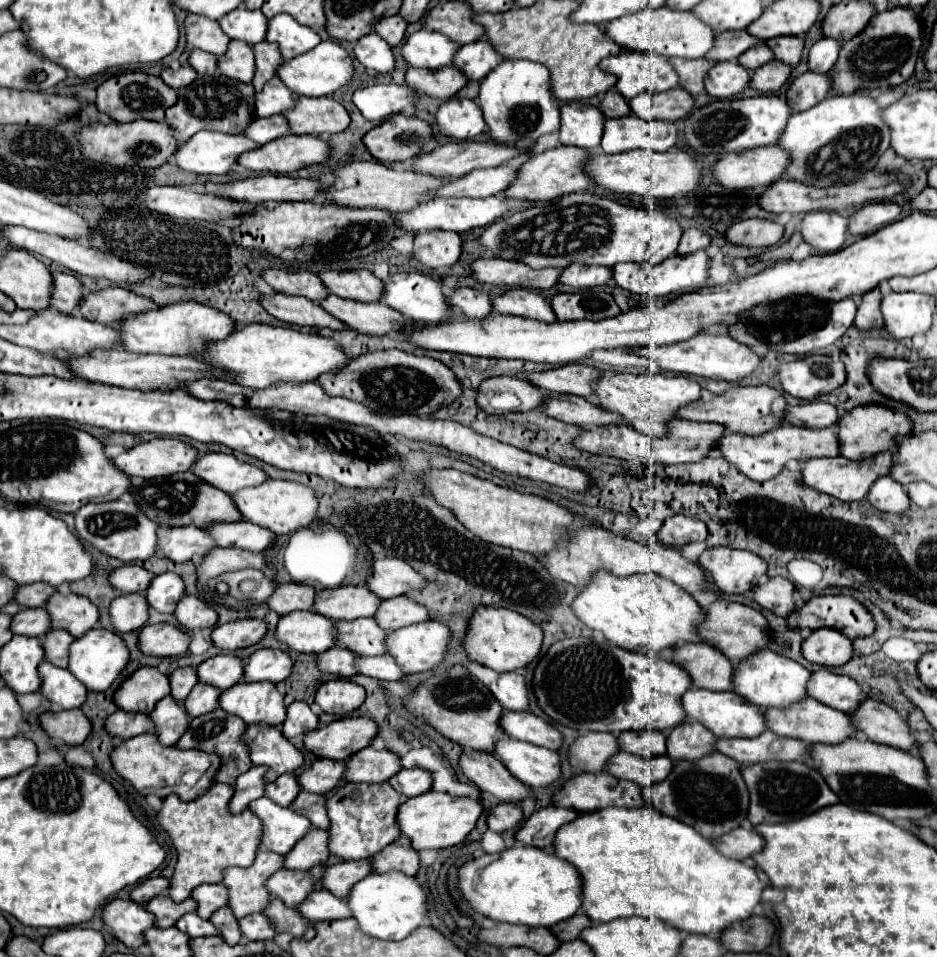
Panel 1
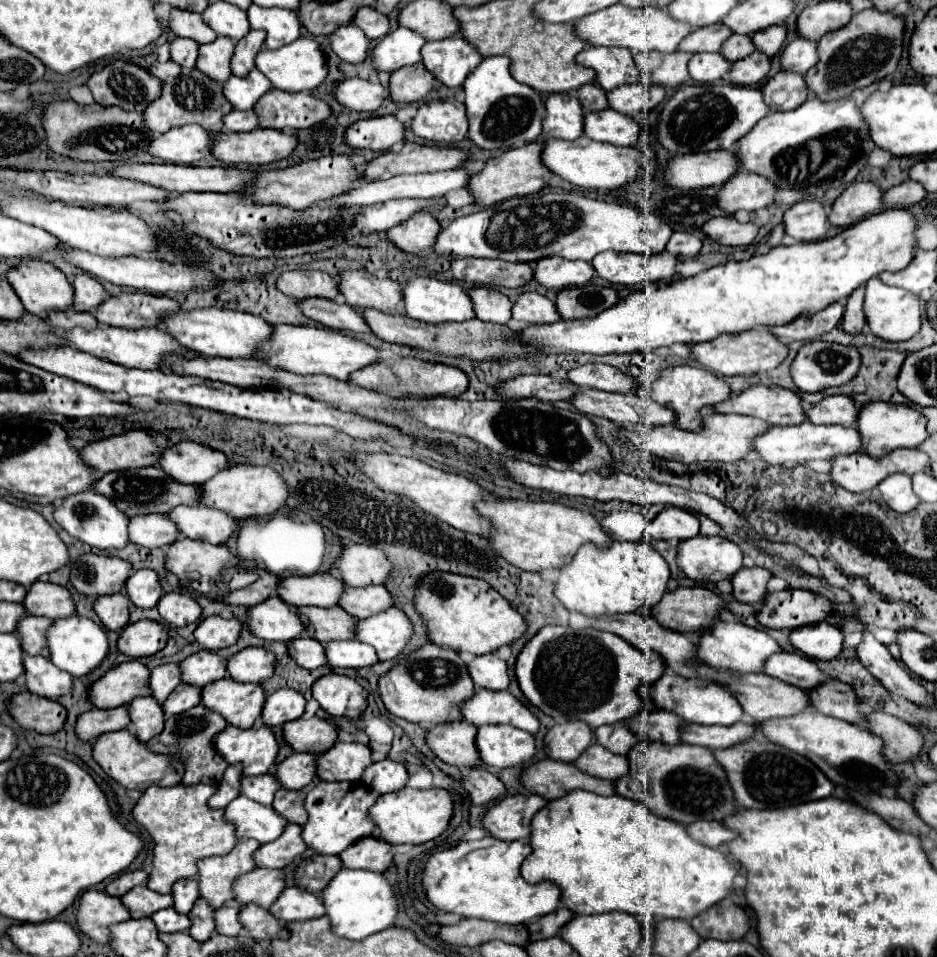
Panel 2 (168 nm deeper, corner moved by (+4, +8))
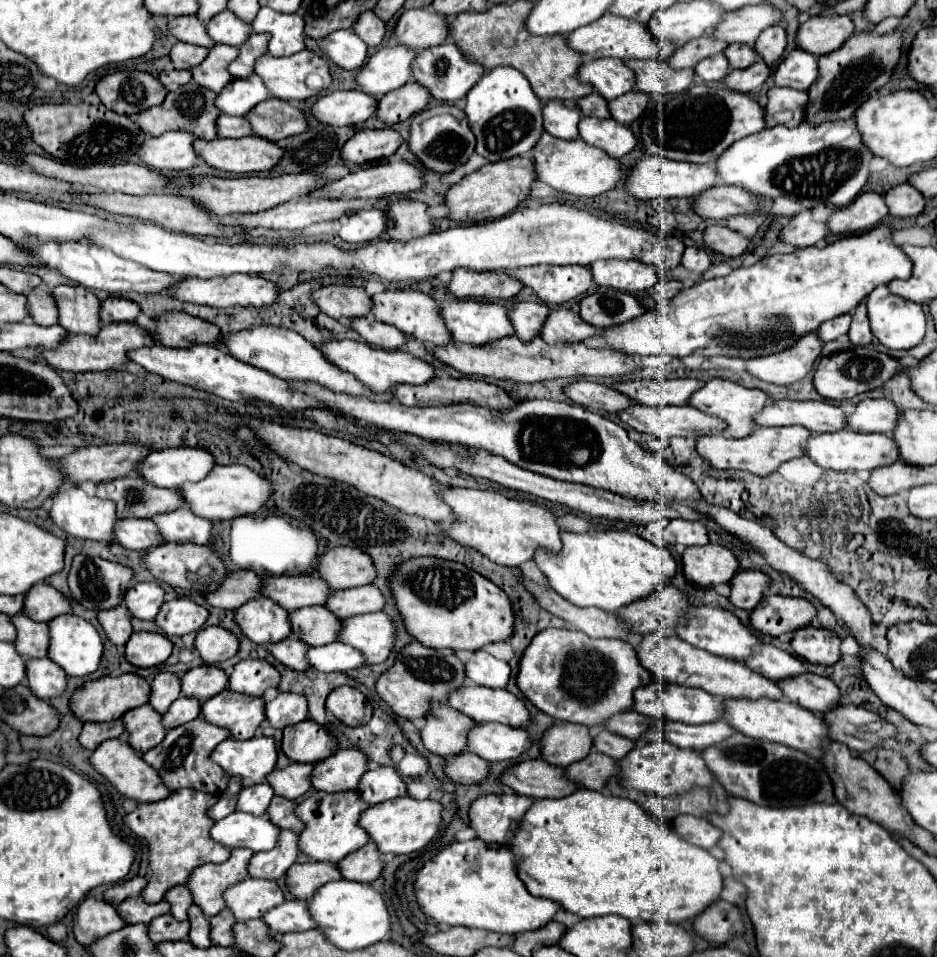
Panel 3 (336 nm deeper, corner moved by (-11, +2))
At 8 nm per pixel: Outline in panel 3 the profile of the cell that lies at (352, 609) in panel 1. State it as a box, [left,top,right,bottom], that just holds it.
[262,574,330,610]

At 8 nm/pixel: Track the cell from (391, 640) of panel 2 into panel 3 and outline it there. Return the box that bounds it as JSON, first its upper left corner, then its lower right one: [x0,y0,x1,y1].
[338,612,394,664]

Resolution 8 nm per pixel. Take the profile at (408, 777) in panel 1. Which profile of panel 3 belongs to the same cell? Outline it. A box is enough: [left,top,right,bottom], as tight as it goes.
[356,766,406,804]

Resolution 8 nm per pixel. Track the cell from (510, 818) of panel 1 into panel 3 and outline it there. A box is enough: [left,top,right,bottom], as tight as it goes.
[444,752,488,784]

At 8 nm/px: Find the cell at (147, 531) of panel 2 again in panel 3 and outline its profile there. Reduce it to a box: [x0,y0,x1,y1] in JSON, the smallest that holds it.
[116,518,164,552]

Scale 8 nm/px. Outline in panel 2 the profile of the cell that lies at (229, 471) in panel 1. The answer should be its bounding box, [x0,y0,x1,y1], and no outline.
[159,440,229,484]

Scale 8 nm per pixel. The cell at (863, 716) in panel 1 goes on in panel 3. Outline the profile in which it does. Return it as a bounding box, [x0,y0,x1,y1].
[776,674,840,714]

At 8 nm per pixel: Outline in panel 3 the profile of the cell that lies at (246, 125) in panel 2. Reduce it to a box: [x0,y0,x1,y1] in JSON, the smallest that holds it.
[216,114,252,138]

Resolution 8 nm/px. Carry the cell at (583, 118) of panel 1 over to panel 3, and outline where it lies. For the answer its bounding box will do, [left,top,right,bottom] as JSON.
[544,100,580,140]

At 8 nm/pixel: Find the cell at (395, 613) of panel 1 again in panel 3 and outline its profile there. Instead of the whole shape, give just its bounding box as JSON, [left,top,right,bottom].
[324,584,386,618]

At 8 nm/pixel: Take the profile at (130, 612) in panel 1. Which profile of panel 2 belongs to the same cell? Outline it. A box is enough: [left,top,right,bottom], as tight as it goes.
[93,592,129,630]

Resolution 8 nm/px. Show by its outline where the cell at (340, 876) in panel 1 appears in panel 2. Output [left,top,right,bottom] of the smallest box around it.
[295,854,343,894]

